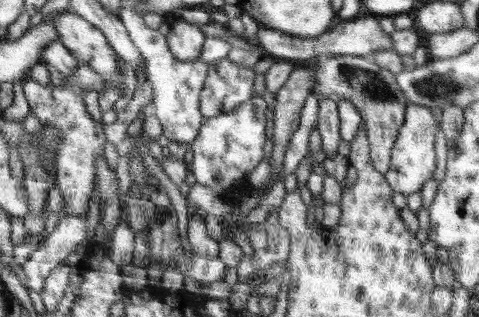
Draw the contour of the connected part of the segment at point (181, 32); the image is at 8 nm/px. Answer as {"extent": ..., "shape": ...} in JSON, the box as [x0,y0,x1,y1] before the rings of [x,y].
{"extent":[166,19,206,61],"shape":[[[179,19],[166,35],[171,54],[177,60],[194,61],[198,59],[206,36],[199,27],[183,19]]]}

